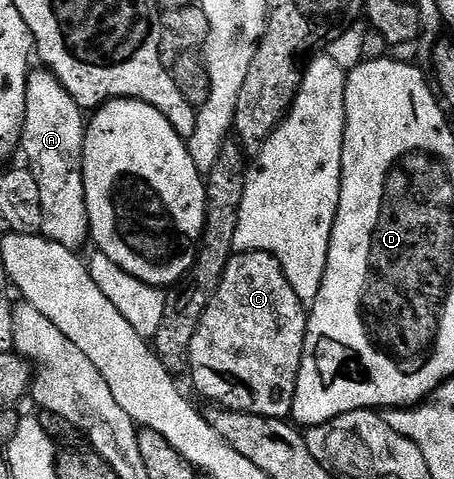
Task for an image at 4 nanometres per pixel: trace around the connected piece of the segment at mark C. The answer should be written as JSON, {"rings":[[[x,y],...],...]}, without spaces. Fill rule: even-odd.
{"rings":[[[238,251],[227,261],[227,269],[223,273],[223,281],[219,281],[219,289],[213,294],[213,299],[205,306],[203,317],[195,329],[195,337],[191,337],[187,372],[193,378],[193,387],[205,399],[210,399],[213,405],[227,411],[242,411],[248,415],[262,415],[272,419],[288,420],[293,413],[297,374],[301,368],[301,358],[305,348],[305,324],[307,322],[307,307],[291,289],[287,277],[283,273],[281,263],[270,251]]]}

